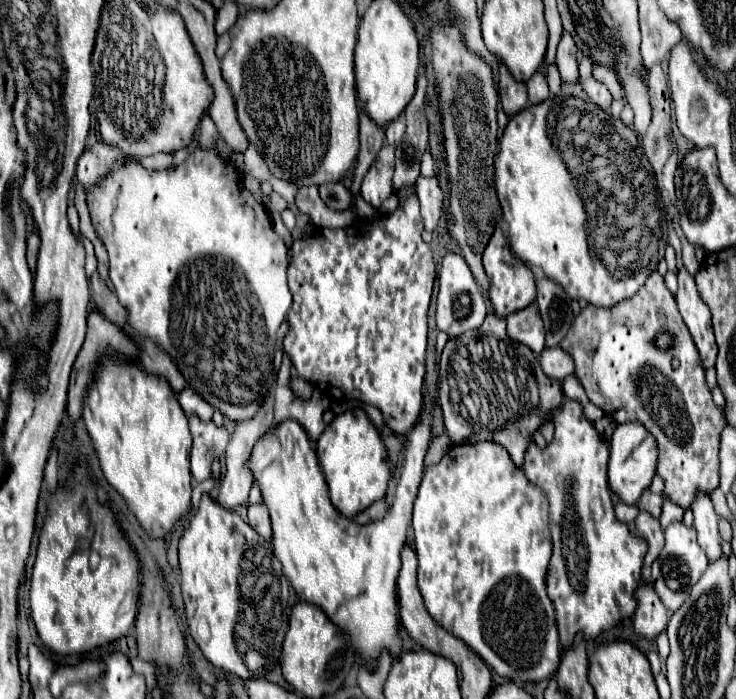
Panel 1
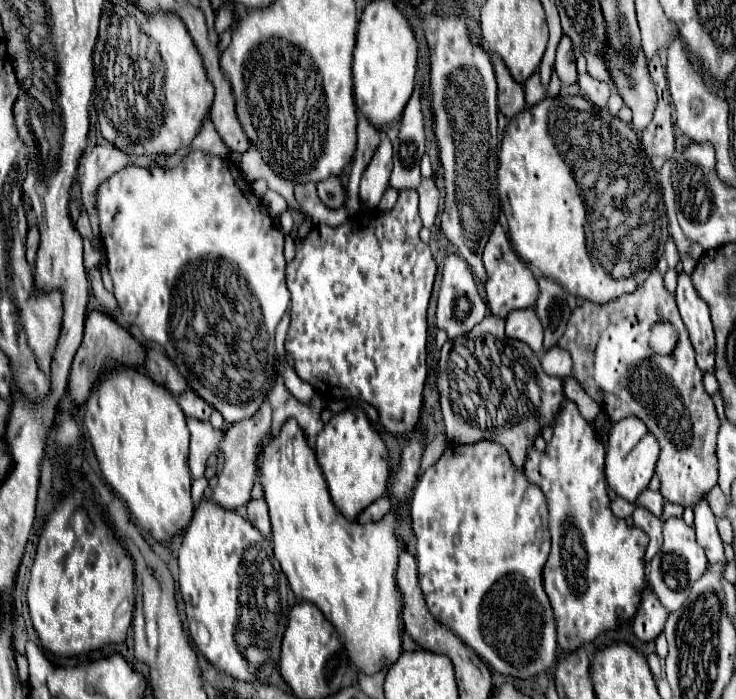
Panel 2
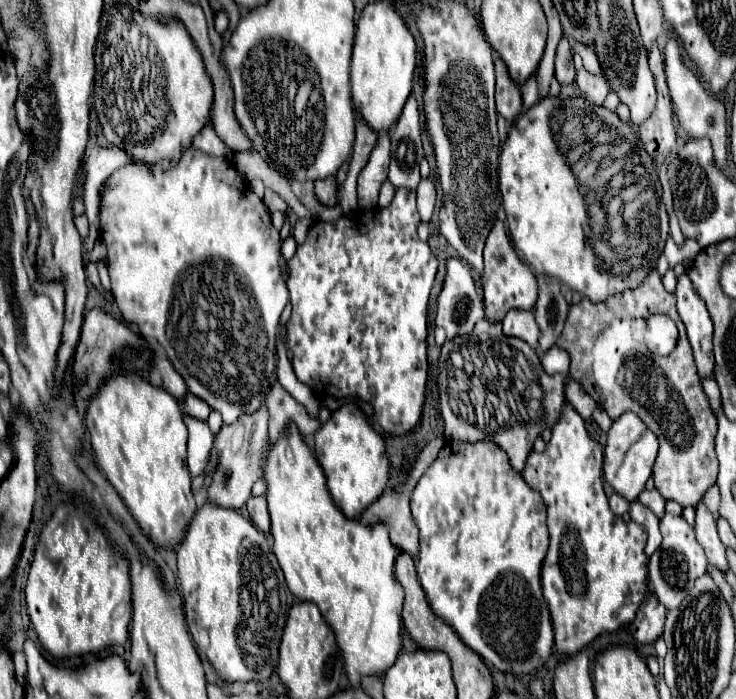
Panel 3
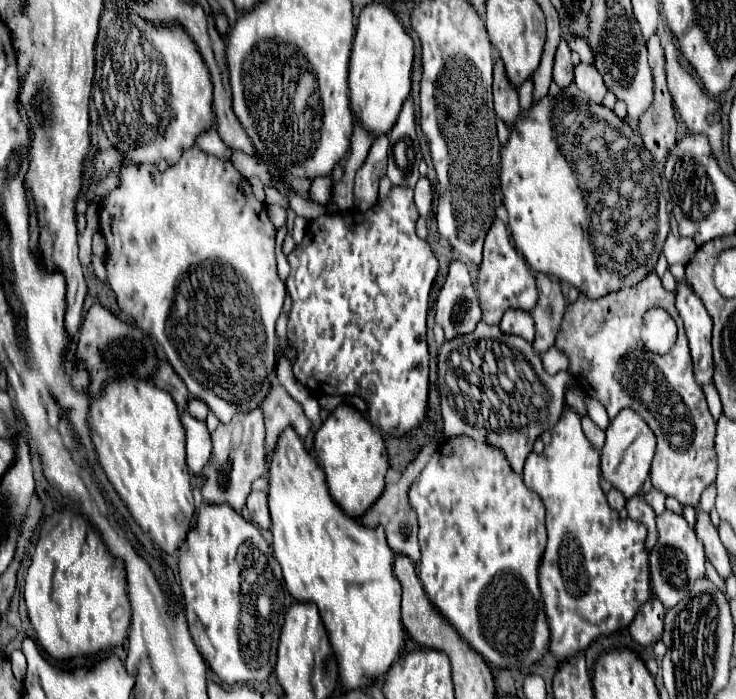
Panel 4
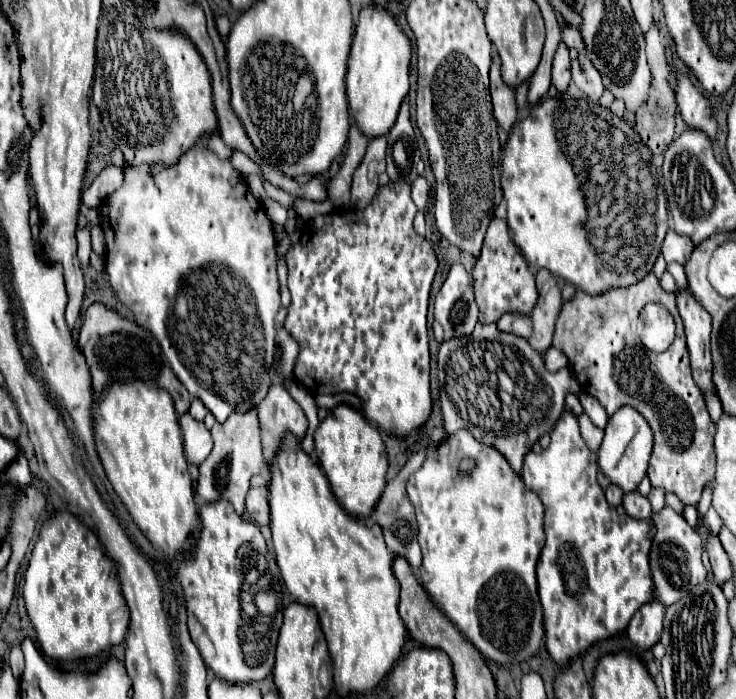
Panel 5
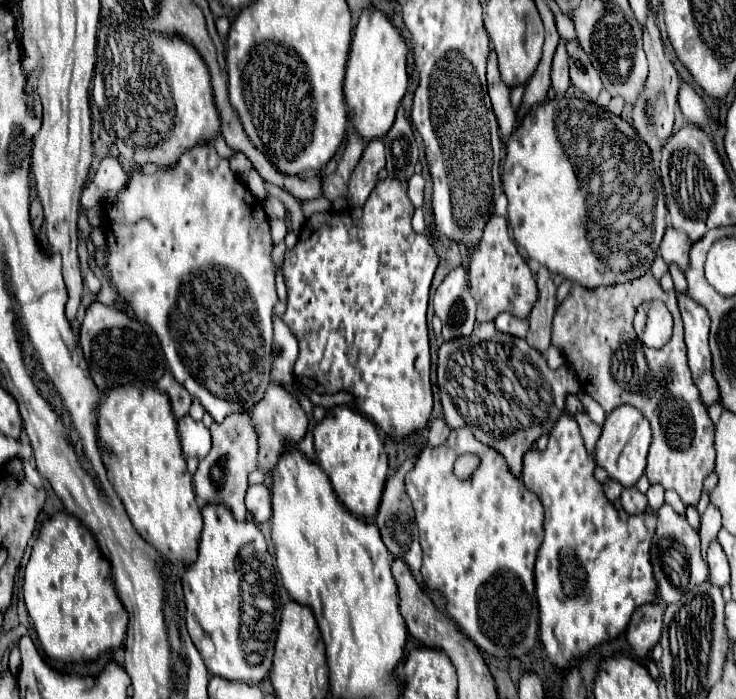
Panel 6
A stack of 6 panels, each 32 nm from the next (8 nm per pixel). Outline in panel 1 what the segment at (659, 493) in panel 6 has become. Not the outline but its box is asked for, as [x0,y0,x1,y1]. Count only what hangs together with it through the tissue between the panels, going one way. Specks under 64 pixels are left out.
[638,488,662,518]

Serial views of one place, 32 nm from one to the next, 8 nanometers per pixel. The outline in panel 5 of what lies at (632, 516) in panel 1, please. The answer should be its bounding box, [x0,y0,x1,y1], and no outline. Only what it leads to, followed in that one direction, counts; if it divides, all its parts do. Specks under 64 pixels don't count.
[606,486,624,508]

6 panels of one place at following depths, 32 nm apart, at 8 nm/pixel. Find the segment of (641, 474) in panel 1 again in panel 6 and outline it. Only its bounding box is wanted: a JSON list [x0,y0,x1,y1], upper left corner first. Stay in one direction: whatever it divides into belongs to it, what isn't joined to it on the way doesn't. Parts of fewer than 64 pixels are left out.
[596,404,652,488]

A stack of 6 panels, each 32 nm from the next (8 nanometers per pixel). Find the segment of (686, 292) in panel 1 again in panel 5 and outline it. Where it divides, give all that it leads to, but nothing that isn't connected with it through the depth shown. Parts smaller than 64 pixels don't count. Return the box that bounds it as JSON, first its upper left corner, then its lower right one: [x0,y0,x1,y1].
[676,288,714,390]

